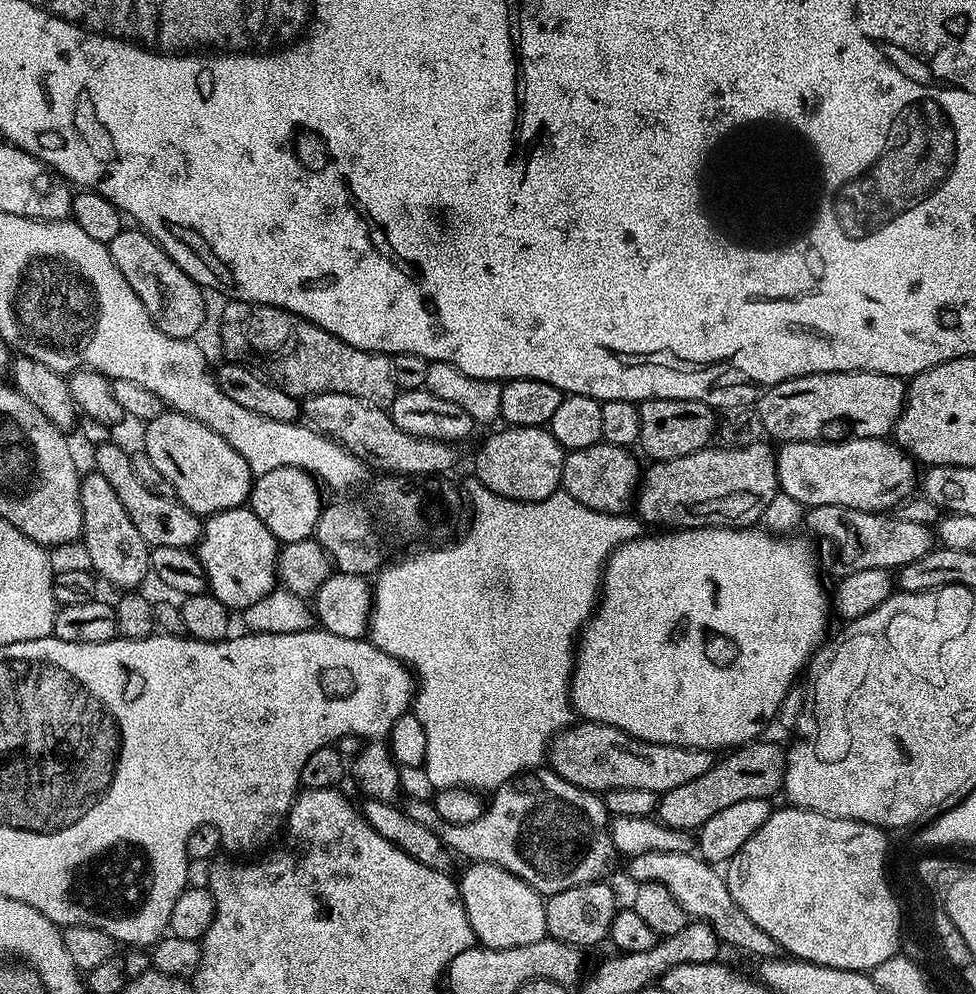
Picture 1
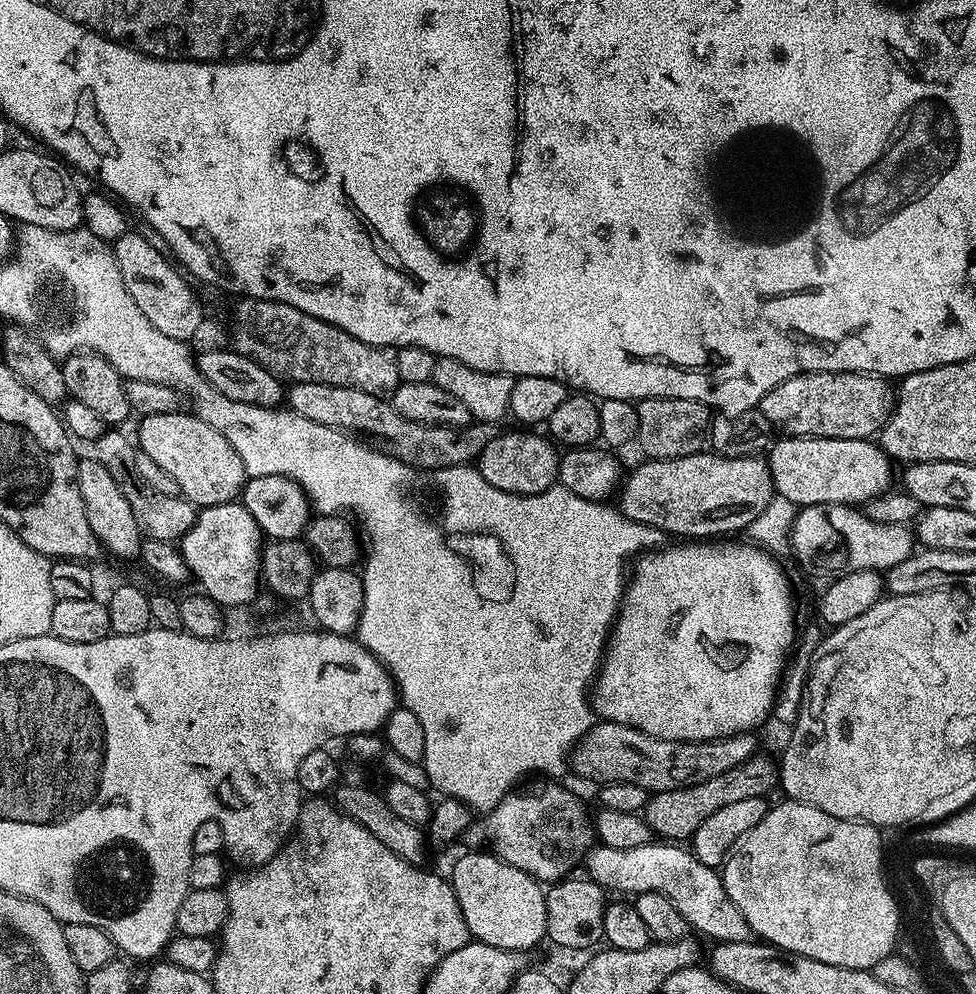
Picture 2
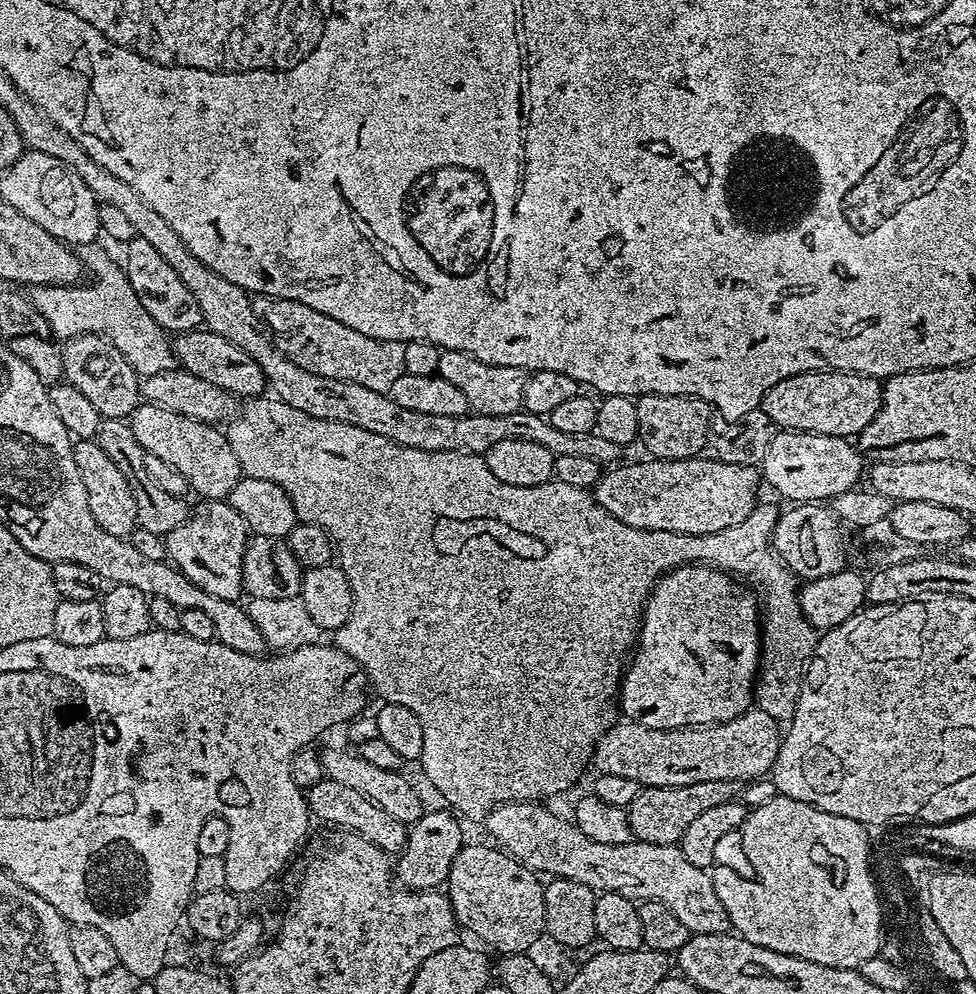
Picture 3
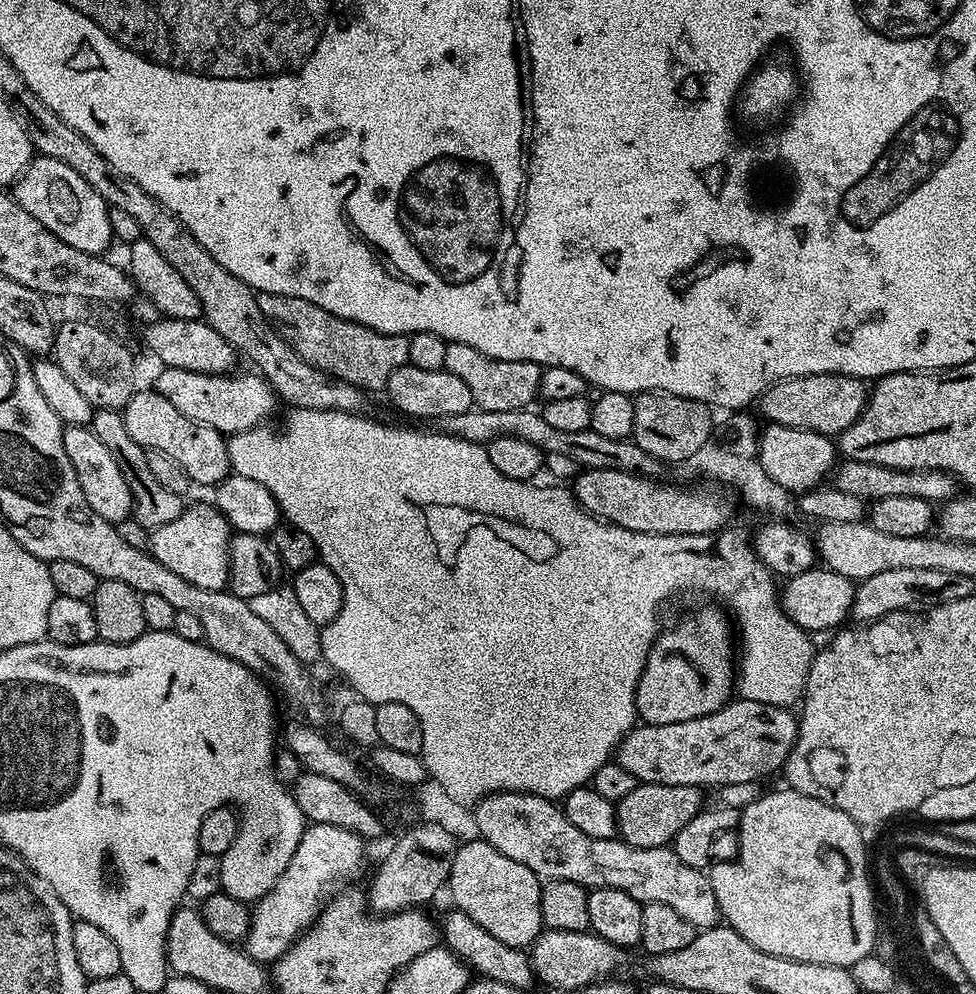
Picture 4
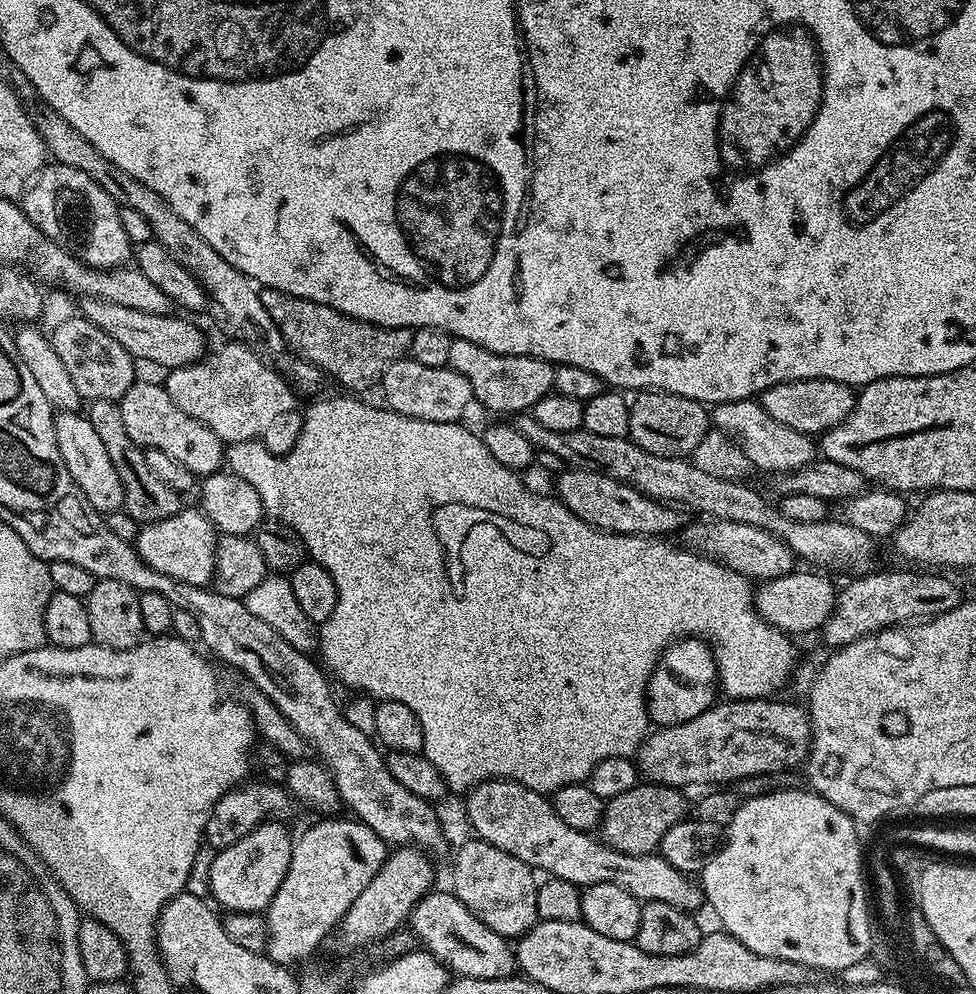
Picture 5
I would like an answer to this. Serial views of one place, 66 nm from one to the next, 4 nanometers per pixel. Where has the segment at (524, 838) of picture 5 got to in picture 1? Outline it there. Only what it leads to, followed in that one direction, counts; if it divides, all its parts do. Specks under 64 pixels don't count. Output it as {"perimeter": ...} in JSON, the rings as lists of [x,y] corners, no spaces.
{"perimeter":[[[651,852],[638,854],[627,861],[628,876],[636,880],[637,885],[661,884],[674,894],[678,906],[688,912],[693,921],[704,921],[716,932],[717,937],[725,945],[741,948],[755,958],[772,958],[777,955],[778,945],[766,930],[754,926],[750,918],[734,902],[727,883],[722,879],[713,865],[701,860],[699,855],[692,852]]]}

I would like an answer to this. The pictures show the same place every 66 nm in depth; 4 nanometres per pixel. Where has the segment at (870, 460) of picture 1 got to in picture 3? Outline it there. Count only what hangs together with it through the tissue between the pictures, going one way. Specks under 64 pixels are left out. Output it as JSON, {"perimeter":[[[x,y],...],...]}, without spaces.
{"perimeter":[[[777,431],[774,442],[770,442],[770,450],[766,450],[766,458],[762,465],[762,480],[769,484],[782,499],[793,505],[830,502],[838,494],[846,494],[846,490],[857,487],[866,472],[866,460],[859,447],[851,439],[842,436],[823,436],[809,432]]]}

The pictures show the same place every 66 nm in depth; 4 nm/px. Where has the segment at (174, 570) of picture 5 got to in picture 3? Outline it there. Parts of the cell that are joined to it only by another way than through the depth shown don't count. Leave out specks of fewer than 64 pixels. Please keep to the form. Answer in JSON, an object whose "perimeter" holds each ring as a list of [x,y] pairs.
{"perimeter":[[[201,499],[200,505],[191,509],[189,518],[178,526],[178,530],[168,533],[166,537],[166,556],[180,569],[194,586],[206,590],[214,598],[239,601],[242,596],[240,575],[242,558],[250,539],[248,524],[228,504],[227,499]]]}

